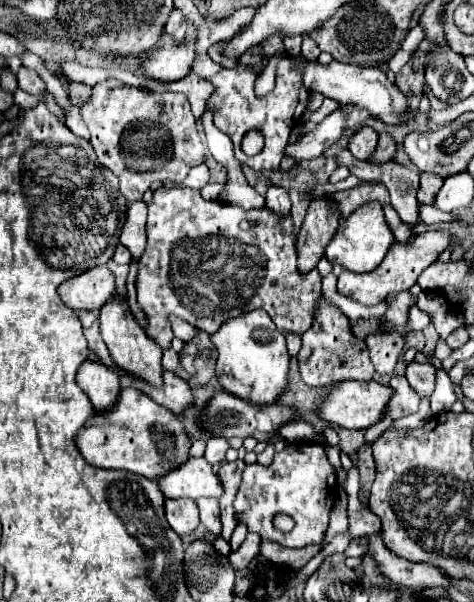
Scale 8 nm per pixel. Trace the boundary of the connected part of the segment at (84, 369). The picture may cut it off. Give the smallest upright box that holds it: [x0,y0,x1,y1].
[76,358,122,412]

